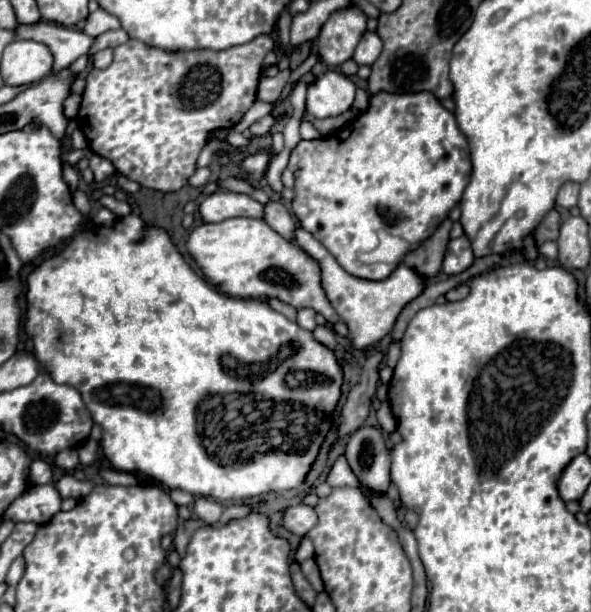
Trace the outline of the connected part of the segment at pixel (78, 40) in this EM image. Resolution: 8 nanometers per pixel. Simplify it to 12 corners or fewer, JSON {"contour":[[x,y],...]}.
{"contour":[[46,21],[18,25],[18,39],[44,43],[60,71],[96,41],[84,31]]}

